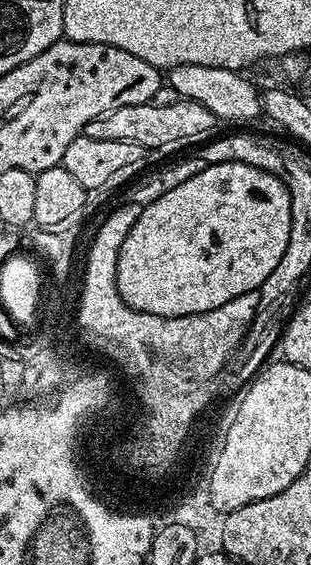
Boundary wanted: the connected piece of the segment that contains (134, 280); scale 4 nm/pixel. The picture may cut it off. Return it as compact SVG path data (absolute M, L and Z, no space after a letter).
M209 163L193 177L172 182L169 193L161 193L161 197L157 197L140 210L137 221L129 229L119 250L115 290L130 307L141 313L153 313L157 317L189 317L193 313L205 313L209 309L217 309L217 305L225 305L225 301L233 301L233 297L241 297L241 293L258 291L269 277L269 273L277 269L277 261L285 257L285 245L289 245L290 232L291 194L282 181L261 169L253 169L253 165Z

